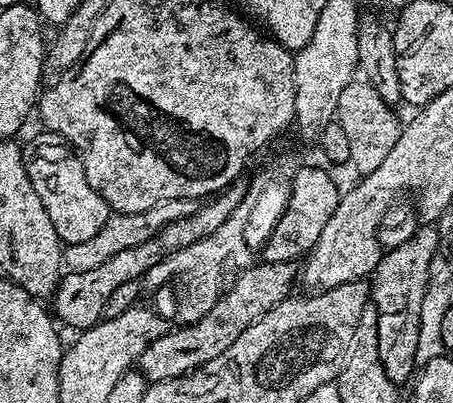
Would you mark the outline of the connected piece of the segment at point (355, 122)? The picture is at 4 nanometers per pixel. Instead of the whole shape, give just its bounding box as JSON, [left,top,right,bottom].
[335,79,403,176]

